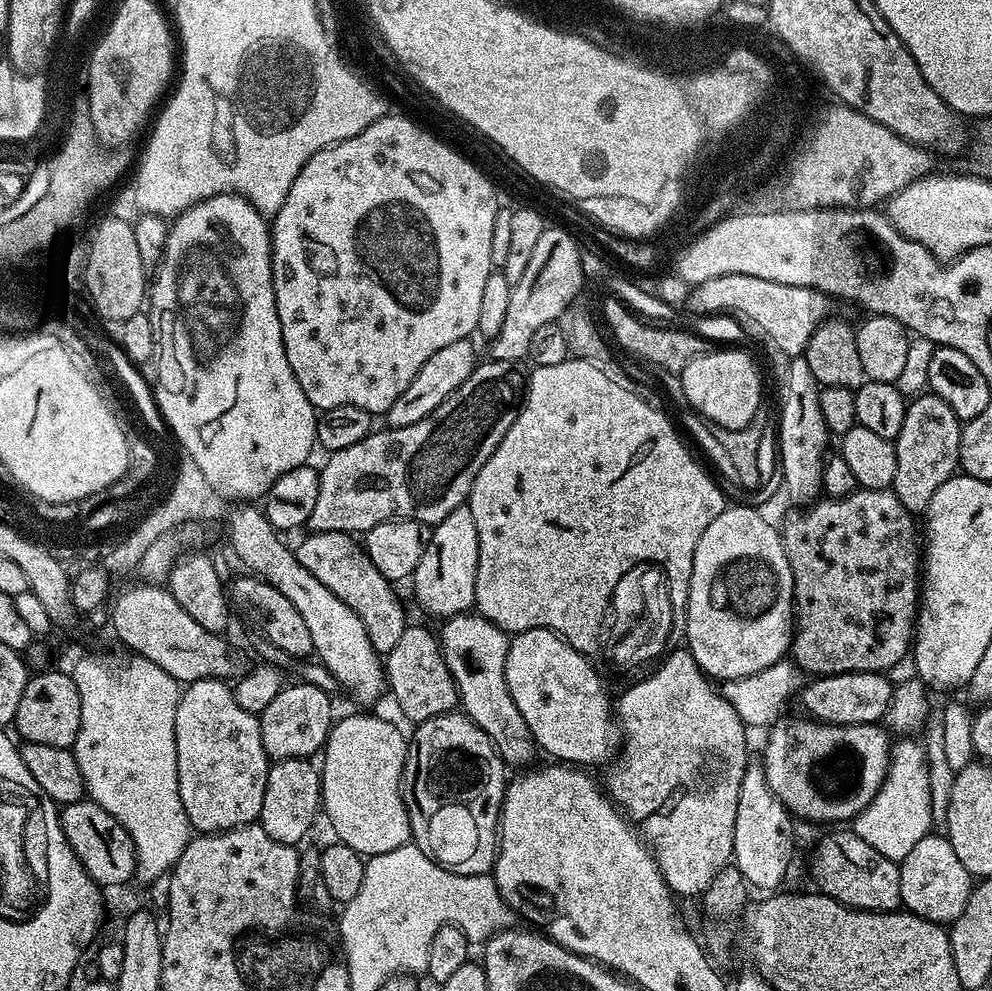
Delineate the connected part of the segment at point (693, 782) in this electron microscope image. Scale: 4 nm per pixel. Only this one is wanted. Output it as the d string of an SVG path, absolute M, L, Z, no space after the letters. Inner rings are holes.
M687 650L670 652L659 661L659 664L661 663L660 669L653 676L648 676L645 680L630 685L621 694L620 701L615 701L614 719L622 733L622 747L615 759L607 765L608 784L606 783L606 791L612 803L624 813L628 823L638 829L644 843L651 848L652 857L658 862L660 873L669 890L677 897L699 897L706 890L706 886L710 886L714 874L718 874L718 870L729 867L732 859L734 818L738 814L738 789L742 787L742 774L750 763L747 736L749 733L746 731L746 725L738 718L734 706L730 706L730 702L726 702L726 698L720 693L719 687L699 668L698 662L694 660L690 652Z

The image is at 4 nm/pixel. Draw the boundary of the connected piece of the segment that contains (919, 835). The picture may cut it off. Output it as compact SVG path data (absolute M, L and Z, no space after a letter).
M900 738L892 744L892 758L888 762L888 773L874 798L864 807L851 821L850 828L862 838L862 842L867 842L869 846L874 846L878 854L886 854L886 858L894 861L901 861L922 842L922 838L932 832L931 822L931 792L930 774L928 773L927 754L923 743L916 738Z

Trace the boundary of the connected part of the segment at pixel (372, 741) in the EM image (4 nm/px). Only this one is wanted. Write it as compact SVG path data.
M344 716L335 721L328 731L328 741L323 746L324 764L320 768L320 794L322 812L328 815L328 824L337 841L359 852L361 856L386 854L412 840L412 827L408 807L404 804L405 789L400 789L400 779L406 776L404 763L408 757L409 741L394 725L380 716Z

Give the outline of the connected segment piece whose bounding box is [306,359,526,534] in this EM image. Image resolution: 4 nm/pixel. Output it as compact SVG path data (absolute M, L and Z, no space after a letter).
M489 359L487 363L477 363L476 369L470 374L470 378L466 378L466 382L462 382L462 386L458 386L458 390L454 390L454 394L450 394L446 398L446 402L442 402L442 406L438 406L438 410L430 410L430 414L426 414L426 418L414 422L412 426L402 426L401 428L381 427L381 432L380 429L373 430L366 438L362 438L362 442L354 442L354 446L346 446L346 450L331 453L327 457L328 461L325 462L324 468L319 469L318 502L314 506L314 514L310 514L308 519L307 531L309 533L346 532L349 534L363 534L370 531L374 526L378 526L378 522L386 522L397 518L401 520L419 520L425 526L435 526L441 524L446 518L446 514L457 511L467 501L470 490L474 486L474 478L478 474L478 470L482 470L486 458L490 458L490 454L494 454L498 442L502 442L502 438L506 438L506 430L510 430L516 413L520 410L526 391L525 373L520 373L516 369L519 367L515 363L493 359Z

